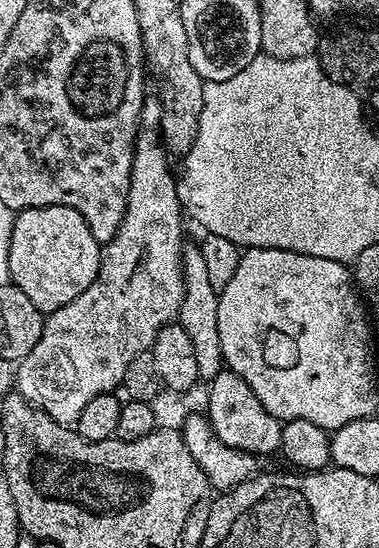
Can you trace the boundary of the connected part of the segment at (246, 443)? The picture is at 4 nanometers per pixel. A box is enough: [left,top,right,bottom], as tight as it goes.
[205,370,283,458]

